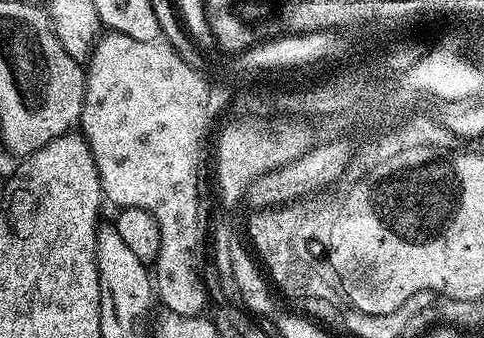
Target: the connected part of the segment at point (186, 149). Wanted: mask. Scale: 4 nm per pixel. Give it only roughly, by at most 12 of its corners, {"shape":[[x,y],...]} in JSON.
{"shape":[[99,35],[80,132],[118,210],[160,226],[152,284],[201,316],[206,88],[162,43]]}

